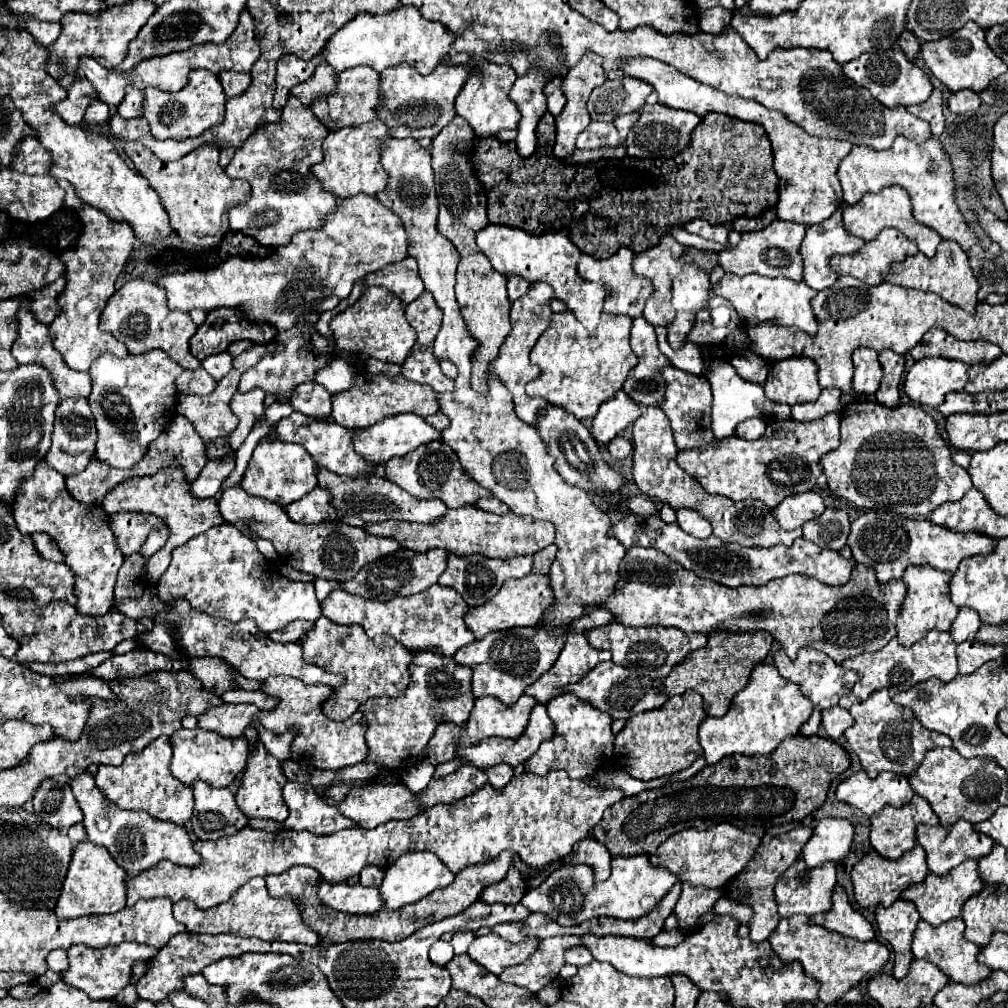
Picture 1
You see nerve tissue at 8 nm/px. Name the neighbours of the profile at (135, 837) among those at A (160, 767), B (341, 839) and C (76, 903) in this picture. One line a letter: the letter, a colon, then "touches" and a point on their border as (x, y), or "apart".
A: touches (134, 810)
B: touches (174, 862)
C: touches (110, 856)

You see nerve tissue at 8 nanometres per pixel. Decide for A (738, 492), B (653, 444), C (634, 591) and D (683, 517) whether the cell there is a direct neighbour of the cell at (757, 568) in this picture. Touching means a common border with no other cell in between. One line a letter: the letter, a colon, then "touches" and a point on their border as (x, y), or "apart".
A: apart
B: touches (753, 546)
C: touches (740, 585)
D: touches (691, 534)

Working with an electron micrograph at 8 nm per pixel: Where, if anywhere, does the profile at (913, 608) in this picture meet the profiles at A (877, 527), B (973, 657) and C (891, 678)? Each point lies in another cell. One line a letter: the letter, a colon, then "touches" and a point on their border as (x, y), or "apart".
A: touches (928, 566)
B: apart
C: touches (920, 639)

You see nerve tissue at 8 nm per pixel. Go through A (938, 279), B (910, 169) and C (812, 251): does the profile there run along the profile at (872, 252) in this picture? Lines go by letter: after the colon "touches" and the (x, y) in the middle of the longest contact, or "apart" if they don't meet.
A: touches (897, 262)
B: apart
C: touches (842, 254)

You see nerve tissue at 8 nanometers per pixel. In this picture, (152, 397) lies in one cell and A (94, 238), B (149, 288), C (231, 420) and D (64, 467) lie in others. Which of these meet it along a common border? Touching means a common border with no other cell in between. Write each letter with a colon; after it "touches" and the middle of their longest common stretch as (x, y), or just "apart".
A: touches (109, 353)
B: touches (164, 352)
C: touches (176, 404)
D: touches (94, 426)

